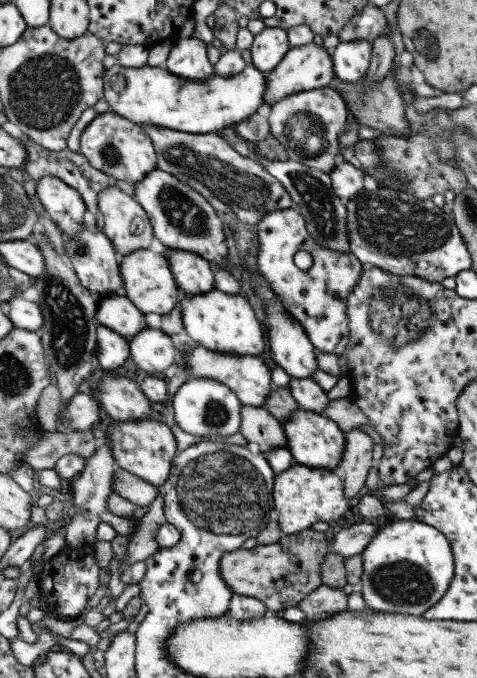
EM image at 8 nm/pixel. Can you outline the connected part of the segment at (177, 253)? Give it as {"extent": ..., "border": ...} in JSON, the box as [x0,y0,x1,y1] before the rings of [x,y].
{"extent":[163,248,213,296],"border":[[[165,248],[163,253],[169,263],[171,275],[180,295],[195,296],[213,290],[213,272],[207,260],[193,254],[191,250],[171,250]]]}

